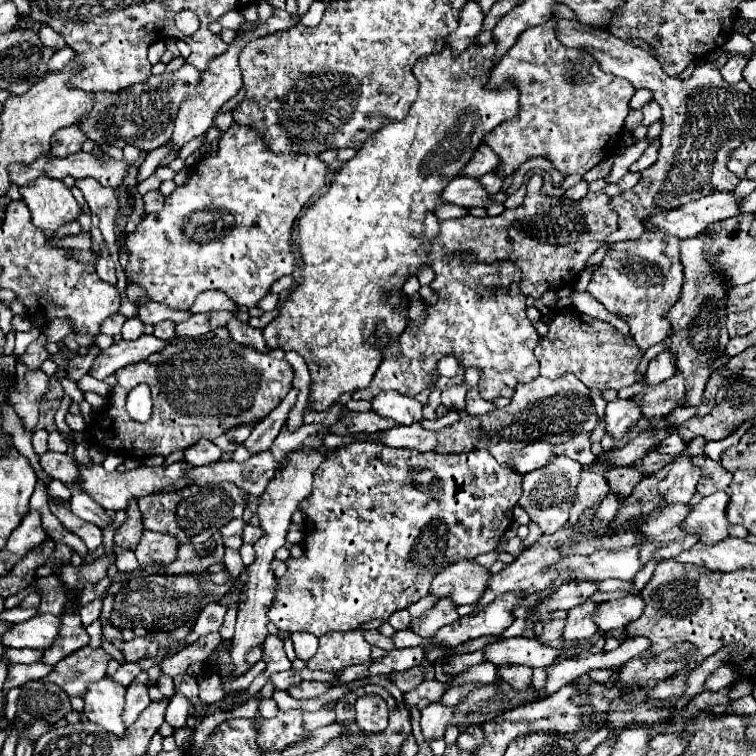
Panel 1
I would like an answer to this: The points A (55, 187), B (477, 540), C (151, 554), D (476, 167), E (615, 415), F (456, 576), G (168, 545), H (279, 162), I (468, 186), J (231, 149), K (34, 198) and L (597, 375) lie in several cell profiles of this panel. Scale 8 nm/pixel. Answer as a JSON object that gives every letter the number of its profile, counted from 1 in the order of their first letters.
{"A":1,"B":2,"C":3,"D":4,"E":5,"F":6,"G":3,"H":7,"I":8,"J":7,"K":1,"L":9}

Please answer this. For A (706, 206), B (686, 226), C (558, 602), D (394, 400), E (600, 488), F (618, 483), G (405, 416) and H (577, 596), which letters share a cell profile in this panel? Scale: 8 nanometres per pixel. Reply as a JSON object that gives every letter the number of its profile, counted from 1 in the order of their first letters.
{"A":1,"B":1,"C":2,"D":3,"E":4,"F":5,"G":3,"H":2}

